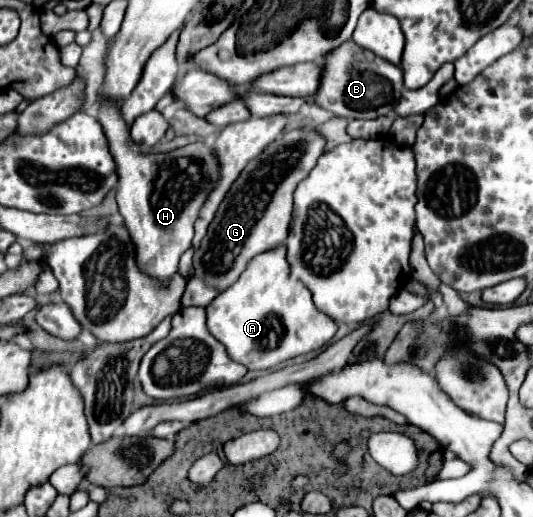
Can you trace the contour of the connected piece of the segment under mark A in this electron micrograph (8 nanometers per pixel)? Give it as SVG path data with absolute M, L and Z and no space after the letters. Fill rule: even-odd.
M284 246L256 256L232 288L206 306L206 326L226 346L228 356L248 370L266 370L288 358L320 350L338 330L326 314L314 308L310 290L300 280L290 278Z

